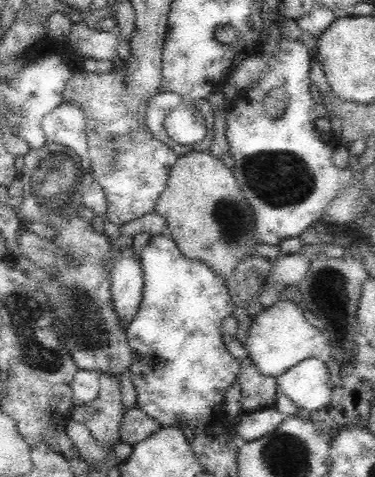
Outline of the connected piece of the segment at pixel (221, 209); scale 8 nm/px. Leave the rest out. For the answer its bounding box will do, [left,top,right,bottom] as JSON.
[155,149,258,276]

